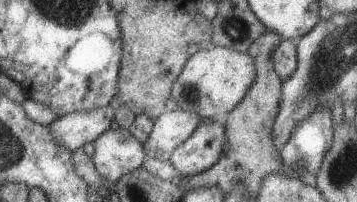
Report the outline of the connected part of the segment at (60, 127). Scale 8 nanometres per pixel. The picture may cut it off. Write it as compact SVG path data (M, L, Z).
M112 106L67 113L49 125L50 131L56 145L74 153L110 129L115 115L116 109Z

